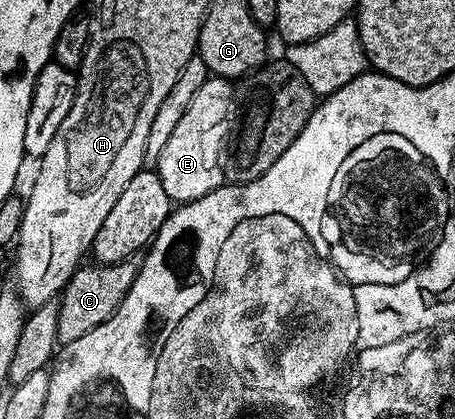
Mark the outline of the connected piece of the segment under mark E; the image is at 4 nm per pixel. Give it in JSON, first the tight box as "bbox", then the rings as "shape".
{"bbox":[157,76,231,203],"shape":[[[208,76],[193,100],[189,100],[189,108],[185,108],[185,116],[181,116],[165,148],[161,148],[157,173],[172,203],[192,202],[224,185],[221,155],[224,153],[223,137],[227,134],[227,117],[231,114],[231,86],[226,78]]]}

